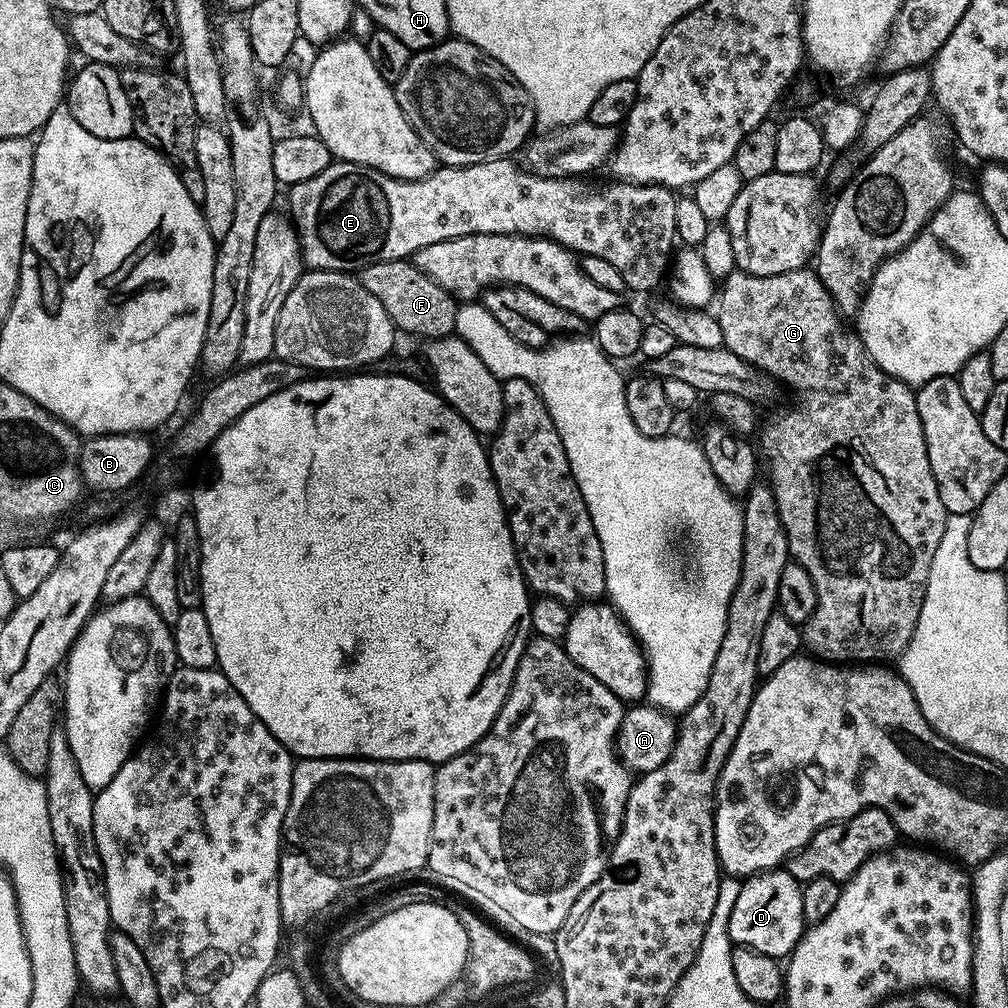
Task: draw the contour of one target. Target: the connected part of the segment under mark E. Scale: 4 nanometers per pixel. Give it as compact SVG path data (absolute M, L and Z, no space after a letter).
M505 158L503 160L491 160L481 164L467 164L465 168L454 168L451 166L437 167L435 172L430 173L421 180L399 180L393 176L387 176L376 168L367 168L361 164L349 164L347 162L333 162L328 165L322 174L310 178L301 184L291 185L288 196L288 204L292 207L293 221L298 222L300 234L300 254L303 263L309 269L318 272L347 272L355 273L361 268L370 266L374 262L386 262L387 260L407 260L415 257L418 250L426 246L434 246L434 242L442 242L450 238L462 238L470 234L506 234L507 236L546 236L549 240L557 240L571 252L581 257L593 256L610 262L610 266L618 269L622 274L625 289L633 288L636 292L652 292L660 284L660 279L665 279L670 268L670 261L674 256L674 249L678 244L676 227L674 226L674 206L678 199L677 193L671 188L664 188L661 184L625 184L623 182L611 182L612 184L600 184L597 188L588 188L580 178L548 177L539 176L528 168L515 164L515 159Z

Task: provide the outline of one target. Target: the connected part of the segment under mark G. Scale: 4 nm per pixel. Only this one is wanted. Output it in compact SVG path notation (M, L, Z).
M807 267L799 268L793 272L787 272L781 276L755 276L749 272L734 271L729 276L724 277L718 288L718 304L720 300L720 309L715 309L714 315L717 322L722 326L722 338L724 339L724 347L731 350L734 354L738 354L738 358L742 358L746 362L750 362L750 366L754 366L758 370L765 372L767 376L773 376L775 380L780 381L785 389L793 388L796 391L797 408L792 408L789 412L784 412L781 416L776 416L768 425L759 433L761 449L768 448L768 476L772 486L772 493L778 502L778 512L782 518L782 524L786 530L786 538L788 539L788 554L795 563L802 565L810 574L810 579L814 582L814 590L818 594L818 602L814 606L814 614L810 614L808 621L802 625L802 644L805 649L813 657L819 658L825 662L888 662L891 658L899 657L904 647L910 642L910 638L914 634L914 626L918 626L918 614L922 610L922 602L924 601L924 591L928 585L928 575L930 574L930 562L934 562L934 550L938 550L938 542L942 542L942 534L946 530L946 522L949 518L949 512L942 506L942 498L938 494L938 482L932 473L930 466L930 458L926 450L926 438L924 437L924 427L922 426L922 418L918 414L918 406L916 405L916 392L913 385L903 384L898 378L894 378L890 374L886 374L874 362L874 358L868 356L866 346L861 342L859 335L851 327L848 328L843 324L842 313L837 308L835 302L830 298L830 294L826 290L826 286L822 286L822 282L816 277L815 271L809 270Z

